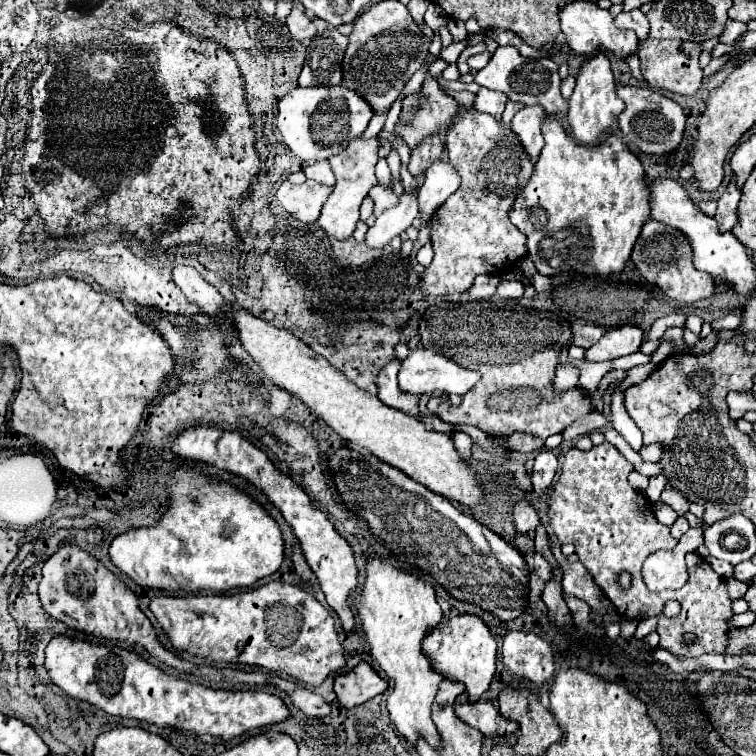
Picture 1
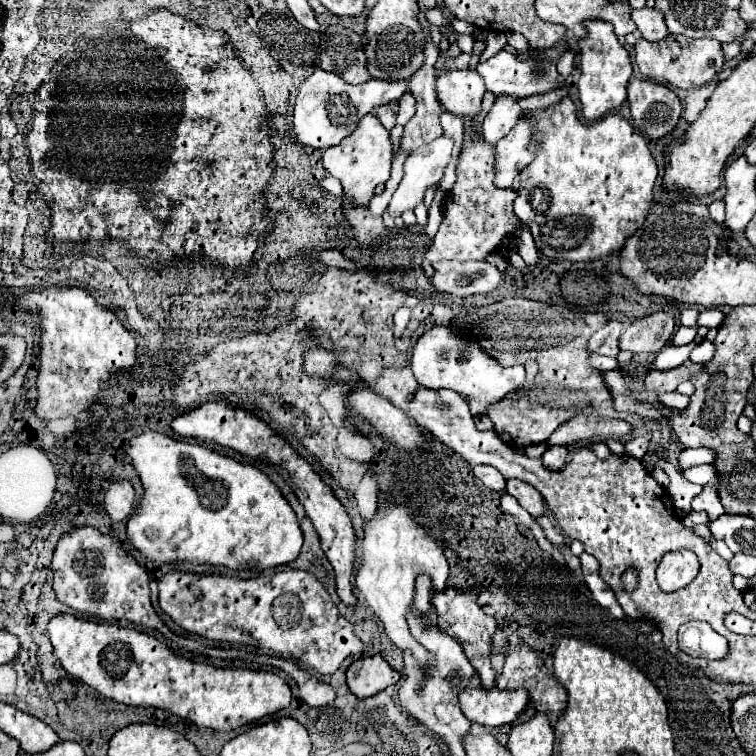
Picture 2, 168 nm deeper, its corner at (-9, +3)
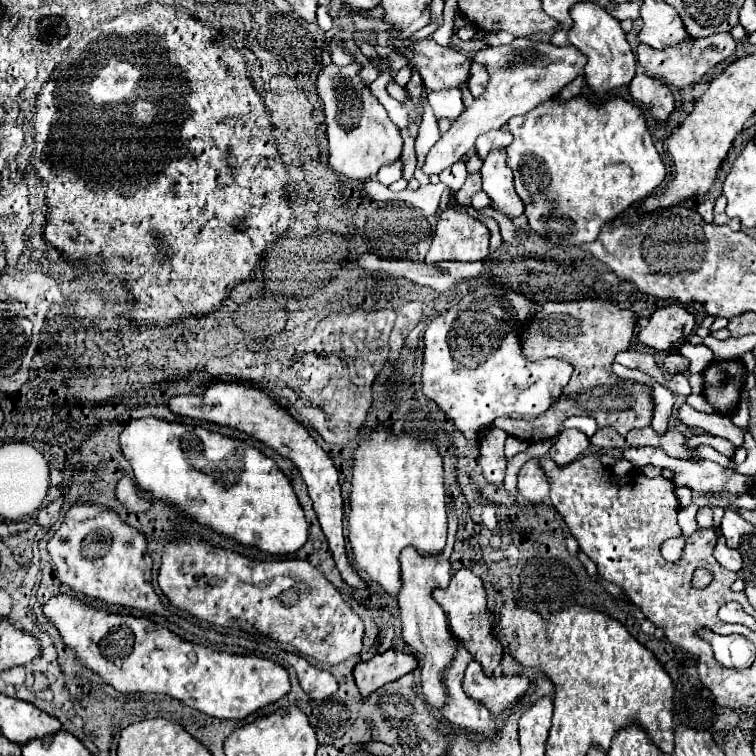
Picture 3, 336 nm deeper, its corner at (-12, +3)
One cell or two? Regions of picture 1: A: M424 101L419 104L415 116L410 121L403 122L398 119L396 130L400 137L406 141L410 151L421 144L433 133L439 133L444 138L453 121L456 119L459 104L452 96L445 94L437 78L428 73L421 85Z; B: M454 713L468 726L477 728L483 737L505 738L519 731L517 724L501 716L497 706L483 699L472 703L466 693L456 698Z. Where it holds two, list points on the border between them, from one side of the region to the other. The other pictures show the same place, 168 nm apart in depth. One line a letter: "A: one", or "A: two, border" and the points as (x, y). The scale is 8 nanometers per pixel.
A: one
B: one

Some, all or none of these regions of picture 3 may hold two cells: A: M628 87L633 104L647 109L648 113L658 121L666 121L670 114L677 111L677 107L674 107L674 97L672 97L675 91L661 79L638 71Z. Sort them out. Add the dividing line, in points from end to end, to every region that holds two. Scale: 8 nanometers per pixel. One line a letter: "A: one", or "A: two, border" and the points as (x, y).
A: one

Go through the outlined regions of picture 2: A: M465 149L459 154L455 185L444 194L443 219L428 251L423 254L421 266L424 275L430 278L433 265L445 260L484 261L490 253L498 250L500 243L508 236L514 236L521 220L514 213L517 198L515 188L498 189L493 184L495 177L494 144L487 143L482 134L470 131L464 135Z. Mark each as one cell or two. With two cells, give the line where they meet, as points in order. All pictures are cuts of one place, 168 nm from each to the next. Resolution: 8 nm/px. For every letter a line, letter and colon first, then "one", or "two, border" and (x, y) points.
A: one

